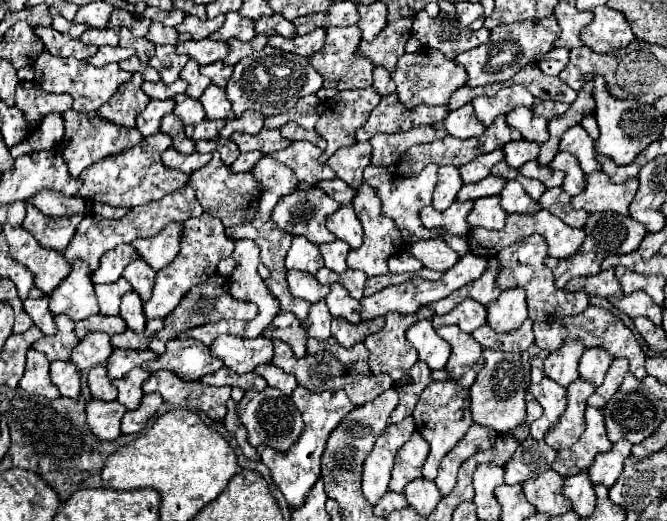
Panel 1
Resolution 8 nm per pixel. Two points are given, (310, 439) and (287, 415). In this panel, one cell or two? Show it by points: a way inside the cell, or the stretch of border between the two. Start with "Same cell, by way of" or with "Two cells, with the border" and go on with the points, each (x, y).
Two cells, with the border (257, 448), (262, 443), (265, 443), (278, 451), (286, 452), (300, 438), (304, 428), (303, 417), (296, 404), (292, 401), (291, 396)

